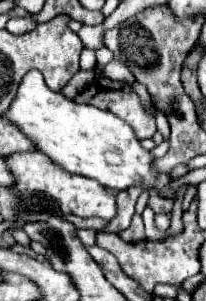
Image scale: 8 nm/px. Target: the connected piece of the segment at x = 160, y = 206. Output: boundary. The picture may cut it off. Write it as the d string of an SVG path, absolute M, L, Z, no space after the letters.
M154 189L149 190L150 197L148 199L147 205L152 208L155 214L159 213L170 213L174 201L172 199L165 199L159 197Z

